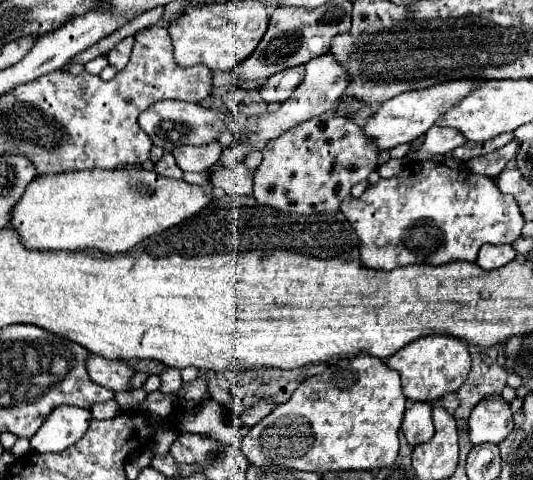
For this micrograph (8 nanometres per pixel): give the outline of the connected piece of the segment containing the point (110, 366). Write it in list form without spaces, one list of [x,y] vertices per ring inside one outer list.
[[[90,355],[88,375],[94,383],[108,387],[112,391],[128,391],[134,369],[124,361],[110,361],[110,359],[102,359],[100,355]]]

